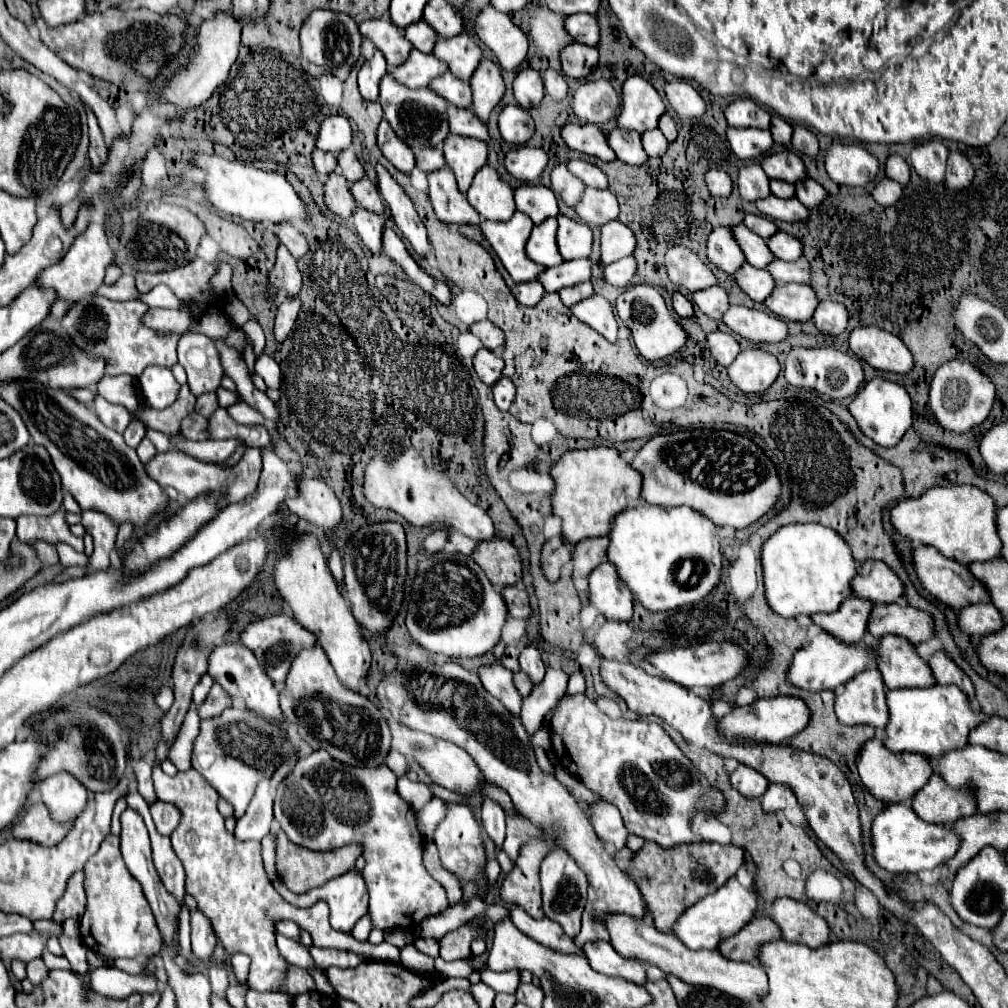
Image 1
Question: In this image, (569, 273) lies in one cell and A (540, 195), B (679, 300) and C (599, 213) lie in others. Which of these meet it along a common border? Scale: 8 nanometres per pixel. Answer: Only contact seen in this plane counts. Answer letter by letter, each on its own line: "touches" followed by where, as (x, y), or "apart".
A: apart
B: apart
C: apart

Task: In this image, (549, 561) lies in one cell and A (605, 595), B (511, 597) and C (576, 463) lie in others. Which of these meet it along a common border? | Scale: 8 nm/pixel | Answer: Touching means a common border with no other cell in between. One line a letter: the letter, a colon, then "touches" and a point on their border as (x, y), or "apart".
A: apart
B: apart
C: touches (566, 540)

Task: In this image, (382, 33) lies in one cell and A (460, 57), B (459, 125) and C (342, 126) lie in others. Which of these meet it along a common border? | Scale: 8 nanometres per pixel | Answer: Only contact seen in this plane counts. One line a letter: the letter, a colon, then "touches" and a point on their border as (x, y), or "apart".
A: apart
B: apart
C: apart

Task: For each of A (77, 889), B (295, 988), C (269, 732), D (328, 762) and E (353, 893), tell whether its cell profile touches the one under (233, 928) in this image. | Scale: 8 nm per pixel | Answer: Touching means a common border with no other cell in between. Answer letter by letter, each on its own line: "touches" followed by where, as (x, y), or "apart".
A: apart
B: touches (284, 977)
C: touches (206, 780)
D: touches (357, 939)
E: touches (310, 905)

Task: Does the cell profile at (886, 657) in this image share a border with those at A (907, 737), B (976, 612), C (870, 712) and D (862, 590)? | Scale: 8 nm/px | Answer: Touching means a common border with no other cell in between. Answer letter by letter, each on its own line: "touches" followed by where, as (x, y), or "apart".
A: touches (911, 687)
B: apart
C: touches (882, 676)
D: apart

